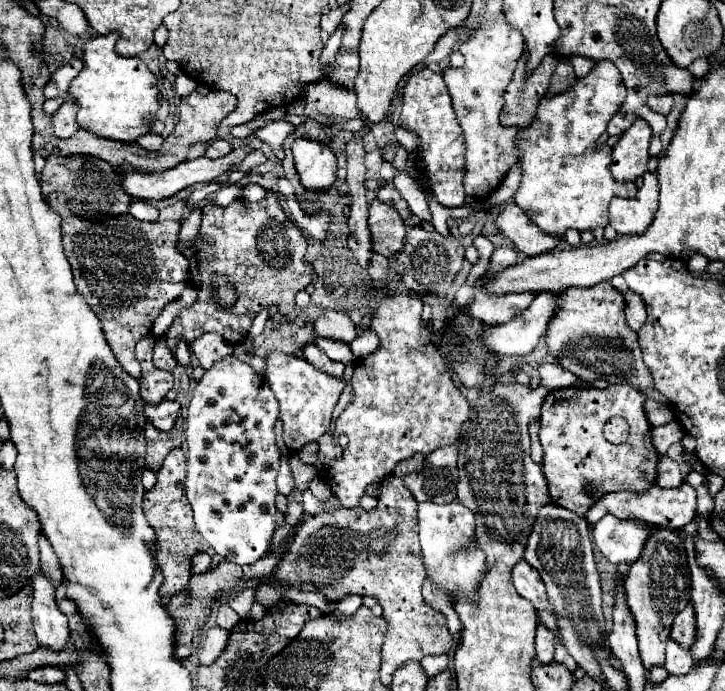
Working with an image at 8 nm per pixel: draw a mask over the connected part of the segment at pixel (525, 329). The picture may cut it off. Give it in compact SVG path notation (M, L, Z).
M543 292L539 294L531 306L515 320L499 326L485 326L481 330L481 340L491 354L509 354L509 356L525 356L529 354L551 320L551 312L557 308L557 294Z

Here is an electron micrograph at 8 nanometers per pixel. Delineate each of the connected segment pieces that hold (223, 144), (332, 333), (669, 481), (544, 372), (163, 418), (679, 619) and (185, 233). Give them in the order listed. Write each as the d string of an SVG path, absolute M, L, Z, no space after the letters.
M215 140L215 142L207 148L205 158L215 160L215 158L221 158L221 156L227 156L231 150L233 150L233 146L231 146L227 140Z
M327 310L317 316L315 332L319 336L325 336L331 340L341 340L345 344L353 342L357 336L355 324L343 312L335 312L335 310Z
M661 456L659 466L657 466L657 486L679 488L681 484L683 484L683 478L681 478L679 464L675 460L671 460L669 456Z
M541 364L539 366L539 378L541 378L541 386L545 386L547 390L567 388L579 380L577 376L573 376L573 372L563 370L559 364Z
M163 400L157 406L145 404L145 416L159 430L171 430L177 416L179 416L179 410L181 410L181 406L175 400Z
M687 604L687 608L675 616L671 628L671 640L681 644L683 648L689 648L693 644L693 636L695 636L695 614L691 604Z
M193 208L181 224L179 242L177 242L177 250L181 254L191 246L191 240L195 240L195 236L199 234L199 226L201 226L201 208Z

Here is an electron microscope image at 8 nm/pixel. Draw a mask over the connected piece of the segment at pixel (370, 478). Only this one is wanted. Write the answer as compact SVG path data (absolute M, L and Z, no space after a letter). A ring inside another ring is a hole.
M389 296L381 300L373 316L371 328L381 338L381 348L355 366L351 384L355 388L355 402L353 402L353 430L347 432L349 444L343 450L343 456L327 466L323 480L329 484L331 492L339 498L343 508L359 506L359 498L365 494L369 484L381 482L385 476L393 472L397 462L407 460L415 454L431 454L435 448L455 444L459 438L459 430L463 422L469 418L469 402L459 392L455 382L451 380L451 372L445 366L443 356L431 342L431 332L421 322L421 308L423 302L415 296Z

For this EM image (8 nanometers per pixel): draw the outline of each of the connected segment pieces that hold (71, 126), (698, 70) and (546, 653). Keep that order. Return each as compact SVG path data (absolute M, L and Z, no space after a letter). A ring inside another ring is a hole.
M65 100L65 104L57 110L57 114L53 116L53 132L57 138L71 138L79 130L75 122L77 110L79 106L73 100Z
M698 58L689 65L688 70L692 73L696 80L696 78L702 78L707 74L709 71L709 63L706 58Z
M537 626L535 646L537 646L537 660L539 660L541 664L549 664L549 662L553 662L555 634L553 634L551 630L547 630L545 626Z

